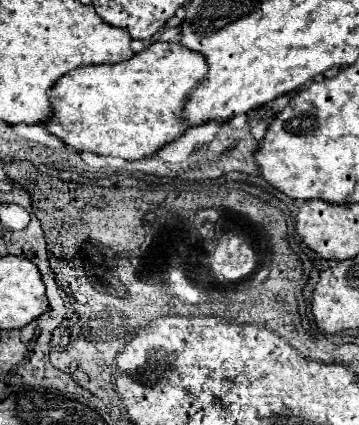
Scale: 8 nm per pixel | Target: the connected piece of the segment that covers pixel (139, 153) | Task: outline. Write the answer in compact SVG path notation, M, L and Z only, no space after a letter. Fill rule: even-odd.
M152 42L140 54L134 54L126 62L82 66L64 74L50 90L52 116L42 126L58 136L66 146L76 152L94 152L98 156L120 156L124 160L140 160L154 156L164 144L176 140L184 130L182 108L188 94L206 76L206 60L176 42Z

